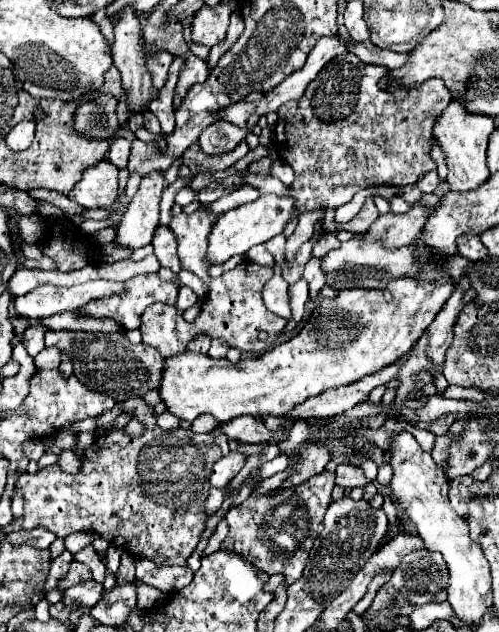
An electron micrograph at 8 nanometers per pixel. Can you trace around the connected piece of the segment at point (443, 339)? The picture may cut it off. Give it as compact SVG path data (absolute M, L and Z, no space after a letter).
M465 279L461 283L461 289L453 291L453 295L447 299L445 307L439 311L439 315L427 329L429 331L429 357L433 357L433 361L437 361L437 365L441 365L445 361L445 351L449 349L449 345L453 341L455 321L465 307L463 303L469 303L471 299L473 299L473 289L469 289L469 281Z

